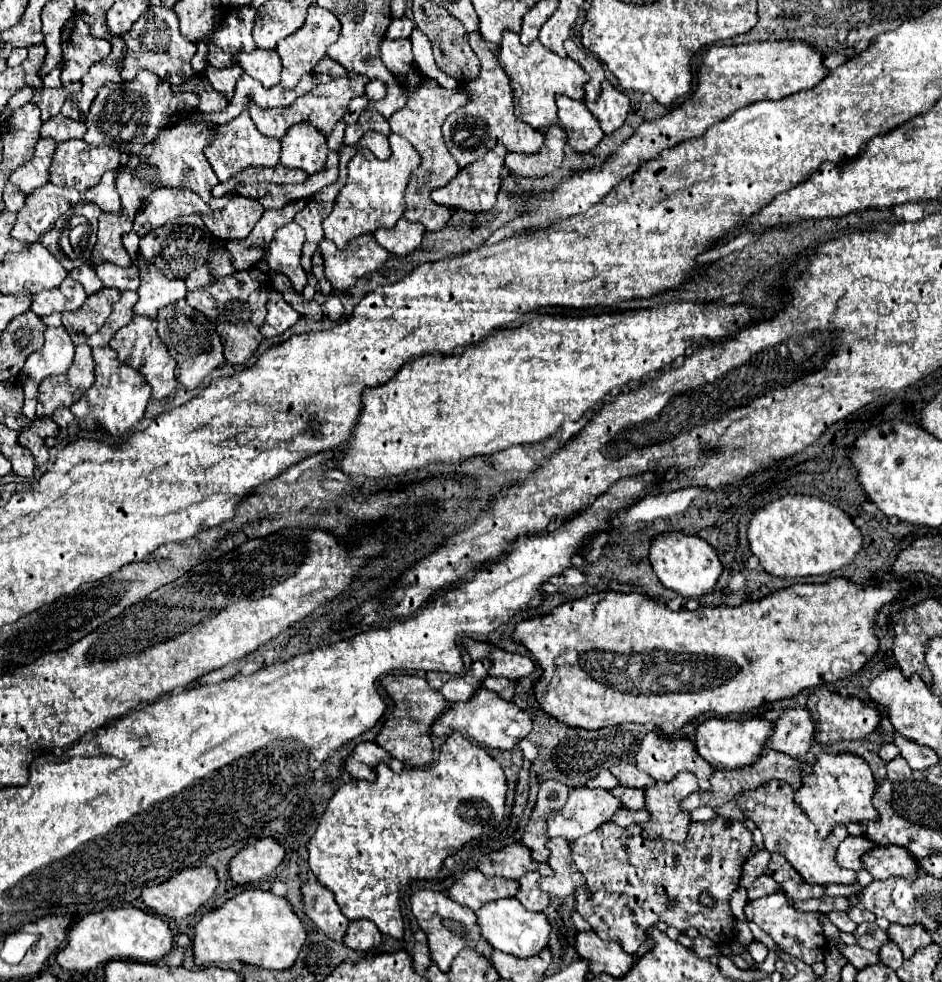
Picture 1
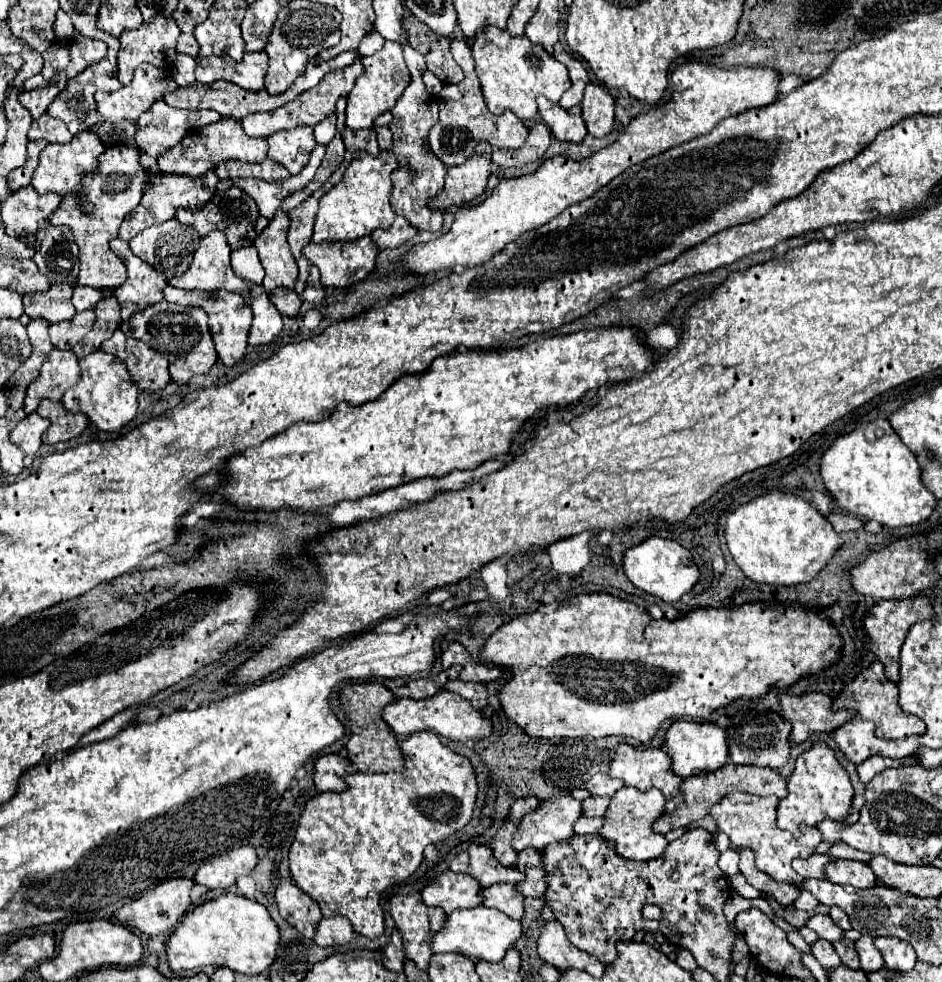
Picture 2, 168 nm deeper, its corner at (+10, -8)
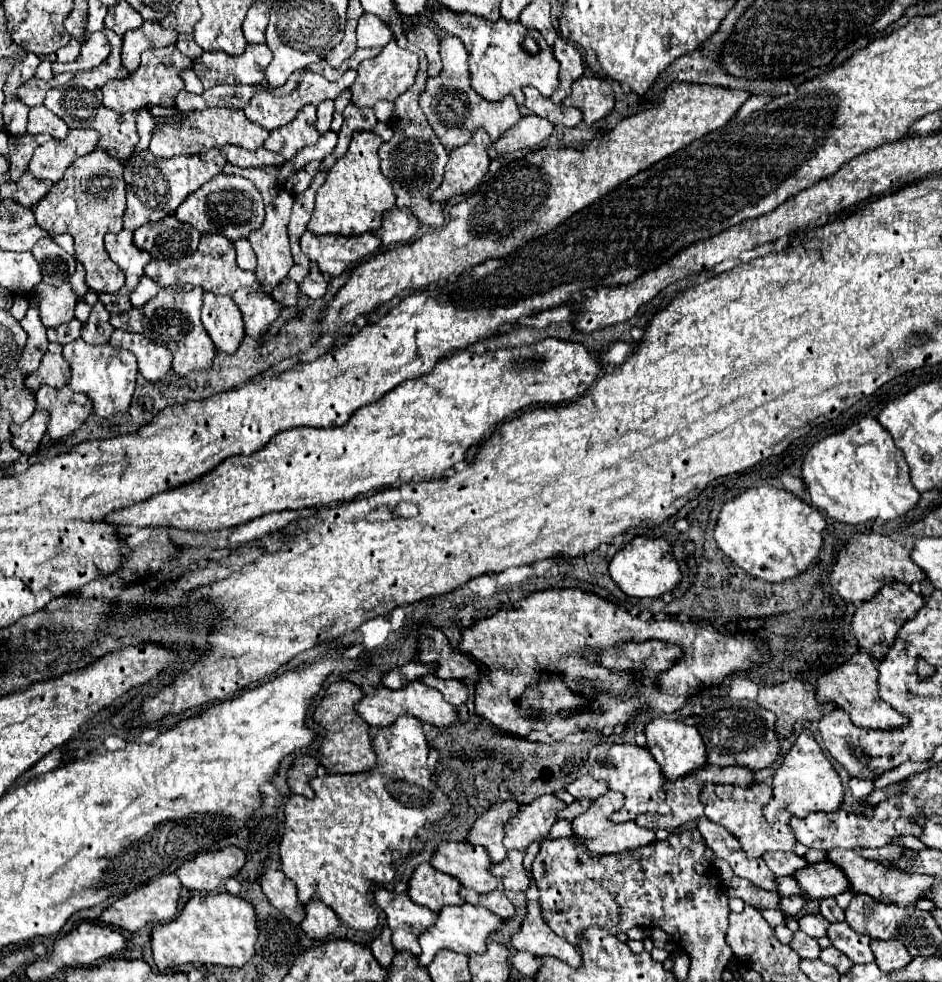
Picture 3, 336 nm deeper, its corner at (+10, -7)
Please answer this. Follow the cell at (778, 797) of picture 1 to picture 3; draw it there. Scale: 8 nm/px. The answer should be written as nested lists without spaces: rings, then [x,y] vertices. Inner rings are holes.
[[[752,783],[750,787],[738,787],[738,785],[706,785],[702,791],[700,801],[704,803],[704,817],[726,827],[742,845],[748,859],[760,859],[768,849],[794,849],[796,837],[794,831],[788,829],[776,829],[776,825],[770,825],[764,819],[764,807],[772,797],[772,787],[766,783]]]

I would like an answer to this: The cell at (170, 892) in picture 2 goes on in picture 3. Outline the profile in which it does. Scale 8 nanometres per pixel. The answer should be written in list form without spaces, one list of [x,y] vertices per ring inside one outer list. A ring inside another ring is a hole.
[[[164,875],[164,877],[156,877],[154,881],[150,881],[148,885],[142,885],[138,889],[134,889],[132,893],[124,895],[122,899],[118,899],[114,905],[110,905],[102,915],[100,921],[114,925],[118,929],[126,929],[130,933],[136,933],[140,929],[144,929],[148,923],[168,923],[174,921],[174,917],[178,917],[178,899],[180,899],[180,891],[182,891],[182,883],[178,879],[178,875]]]

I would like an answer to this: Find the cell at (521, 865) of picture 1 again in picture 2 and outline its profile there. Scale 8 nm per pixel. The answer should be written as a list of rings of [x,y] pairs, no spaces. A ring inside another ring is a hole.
[[[470,846],[468,850],[460,852],[452,862],[450,862],[452,872],[466,872],[474,876],[482,888],[488,888],[496,882],[508,882],[516,884],[524,880],[524,874],[520,874],[514,868],[504,868],[494,854],[490,852],[488,846]]]

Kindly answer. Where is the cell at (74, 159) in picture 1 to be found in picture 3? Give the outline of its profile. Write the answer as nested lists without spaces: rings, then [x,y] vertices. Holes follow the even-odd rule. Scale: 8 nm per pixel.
[[[74,129],[62,141],[50,139],[48,143],[40,145],[34,151],[28,171],[38,179],[58,183],[64,177],[64,171],[72,165],[72,161],[90,153],[96,147],[96,143],[98,143],[98,131]]]

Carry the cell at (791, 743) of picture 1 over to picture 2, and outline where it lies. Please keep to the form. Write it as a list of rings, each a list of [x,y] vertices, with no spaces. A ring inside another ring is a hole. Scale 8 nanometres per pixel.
[[[738,700],[730,706],[718,710],[722,716],[730,720],[724,728],[728,742],[730,742],[730,762],[732,764],[754,764],[754,766],[768,766],[772,770],[782,768],[790,758],[790,722],[784,720],[780,714],[774,714],[766,708],[760,700]]]

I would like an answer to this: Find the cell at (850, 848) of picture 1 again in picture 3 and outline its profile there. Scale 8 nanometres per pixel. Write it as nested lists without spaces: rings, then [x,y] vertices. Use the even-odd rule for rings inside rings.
[[[766,853],[766,857],[762,859],[776,873],[776,877],[794,875],[796,871],[802,871],[810,865],[804,857],[798,857],[796,853]]]

